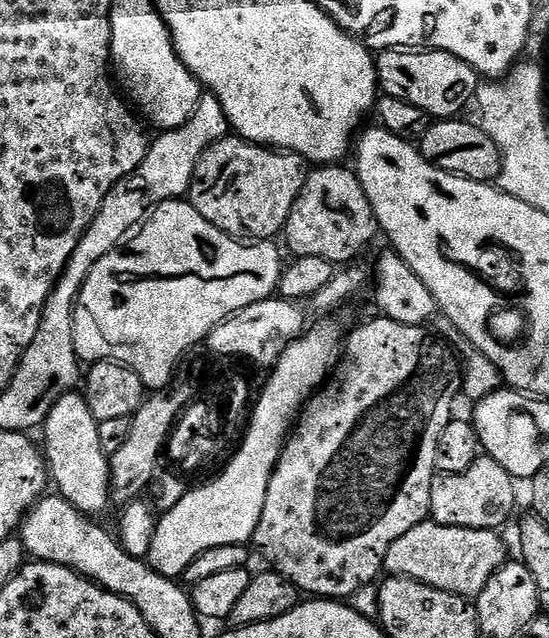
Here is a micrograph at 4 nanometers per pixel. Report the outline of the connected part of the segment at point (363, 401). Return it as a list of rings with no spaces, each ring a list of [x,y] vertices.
[[[386,317],[378,318],[361,324],[352,335],[346,336],[327,382],[307,400],[275,462],[275,472],[271,475],[265,505],[261,509],[261,521],[257,521],[253,536],[253,544],[271,562],[268,564],[307,597],[347,601],[357,593],[357,589],[372,586],[384,574],[383,562],[385,553],[389,553],[389,545],[393,545],[397,537],[405,537],[409,529],[424,522],[431,514],[431,483],[437,474],[437,440],[441,437],[441,429],[451,423],[455,398],[461,395],[461,359],[438,334],[430,335],[426,326],[401,325]]]

